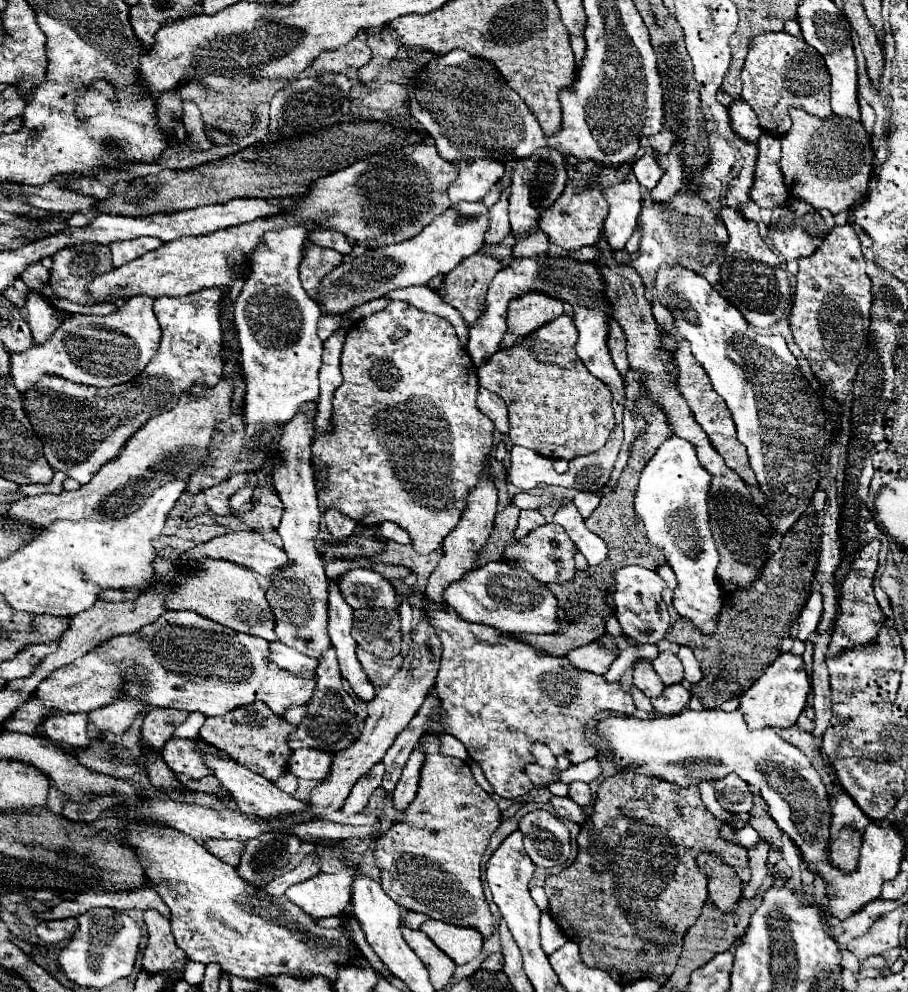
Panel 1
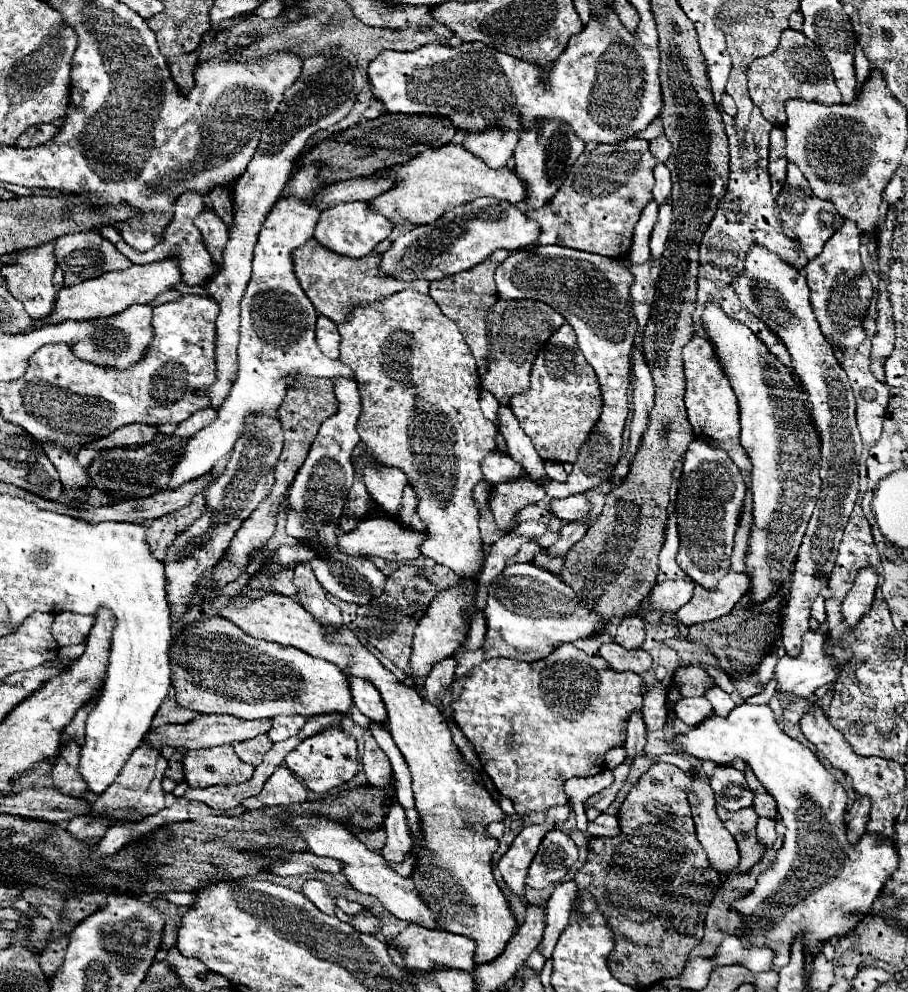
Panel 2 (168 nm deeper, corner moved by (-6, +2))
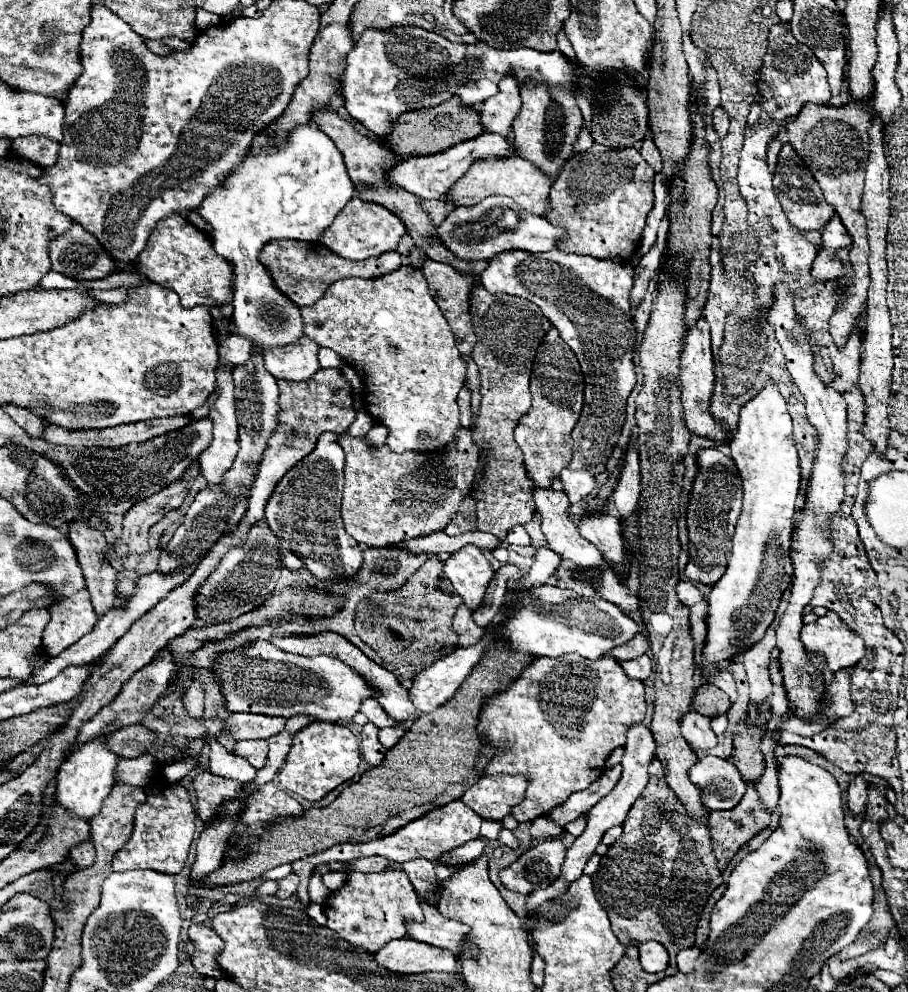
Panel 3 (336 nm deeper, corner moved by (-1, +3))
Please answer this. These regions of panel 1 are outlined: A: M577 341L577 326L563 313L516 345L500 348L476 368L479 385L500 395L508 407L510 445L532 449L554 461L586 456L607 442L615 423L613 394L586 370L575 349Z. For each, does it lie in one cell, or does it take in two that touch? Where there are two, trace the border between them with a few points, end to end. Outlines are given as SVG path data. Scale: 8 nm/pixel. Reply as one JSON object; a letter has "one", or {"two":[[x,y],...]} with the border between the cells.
{"A":"one"}

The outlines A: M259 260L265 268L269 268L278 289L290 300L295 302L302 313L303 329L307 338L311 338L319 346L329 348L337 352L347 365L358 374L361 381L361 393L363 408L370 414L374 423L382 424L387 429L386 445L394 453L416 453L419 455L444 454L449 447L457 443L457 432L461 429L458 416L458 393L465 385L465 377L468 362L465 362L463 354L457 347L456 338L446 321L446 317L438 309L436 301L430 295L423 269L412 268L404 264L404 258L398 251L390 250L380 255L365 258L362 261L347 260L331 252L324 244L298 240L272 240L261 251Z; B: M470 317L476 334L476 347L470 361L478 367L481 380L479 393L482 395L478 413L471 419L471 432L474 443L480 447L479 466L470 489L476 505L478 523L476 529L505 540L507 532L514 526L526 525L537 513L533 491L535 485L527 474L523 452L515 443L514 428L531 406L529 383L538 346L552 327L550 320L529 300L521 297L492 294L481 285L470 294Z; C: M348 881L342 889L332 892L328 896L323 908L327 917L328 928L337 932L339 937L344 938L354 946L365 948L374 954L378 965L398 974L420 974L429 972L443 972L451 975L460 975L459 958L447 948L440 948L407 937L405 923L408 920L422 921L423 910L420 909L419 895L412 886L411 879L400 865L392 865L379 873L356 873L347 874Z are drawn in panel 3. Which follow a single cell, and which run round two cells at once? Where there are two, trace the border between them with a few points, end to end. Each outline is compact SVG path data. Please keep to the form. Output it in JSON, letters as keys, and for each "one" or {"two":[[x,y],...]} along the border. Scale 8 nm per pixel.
{"A":{"two":[[403,264],[390,273],[375,277],[346,277],[338,279],[315,302],[301,308]]},"B":"one","C":{"two":[[406,937],[390,939],[373,953]]}}

